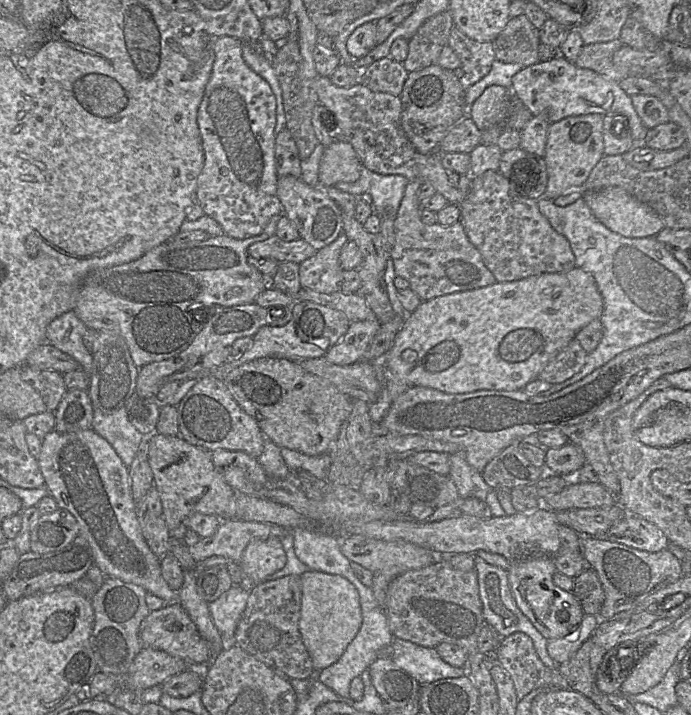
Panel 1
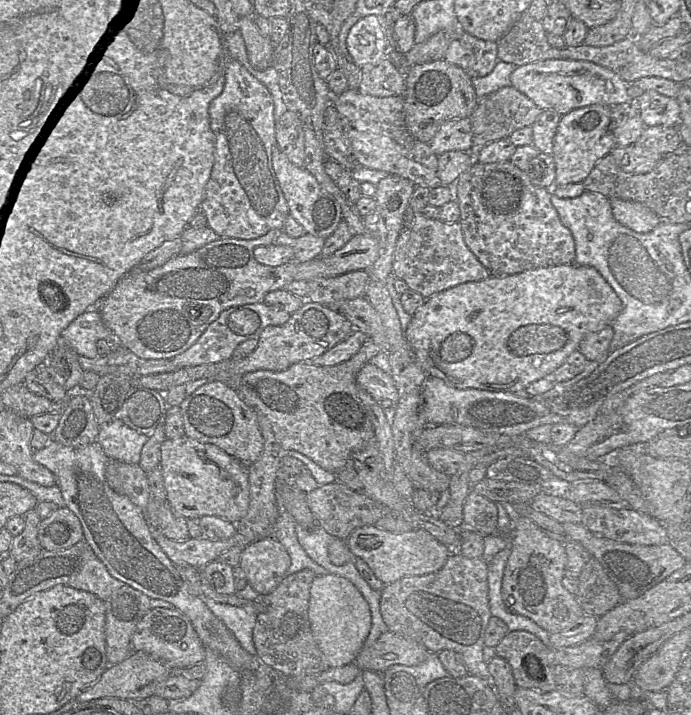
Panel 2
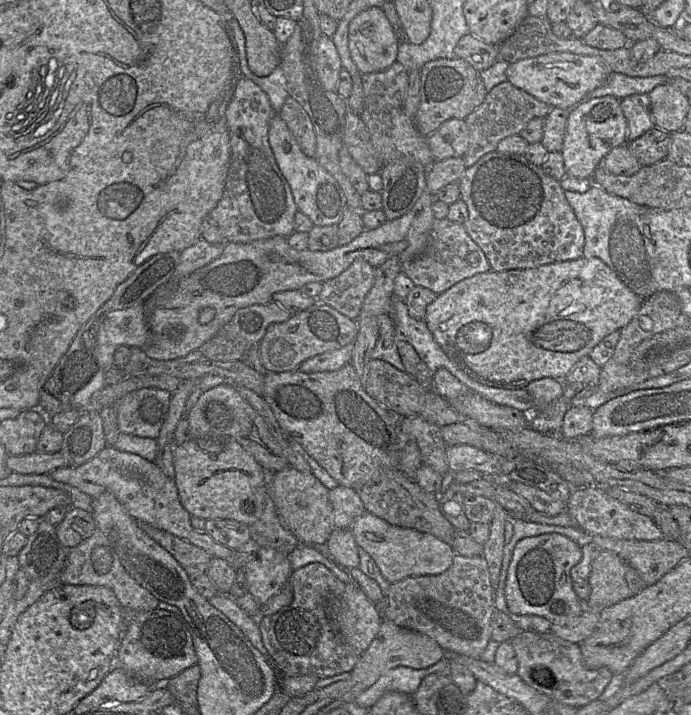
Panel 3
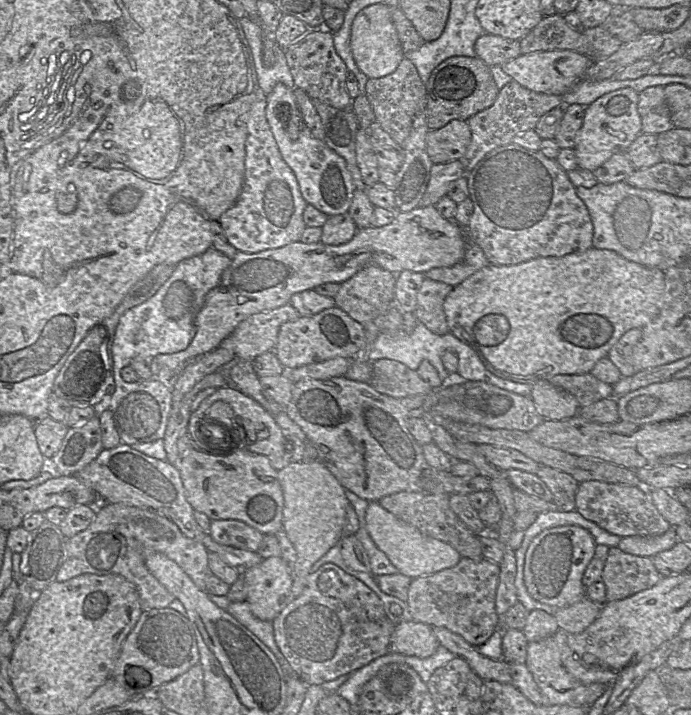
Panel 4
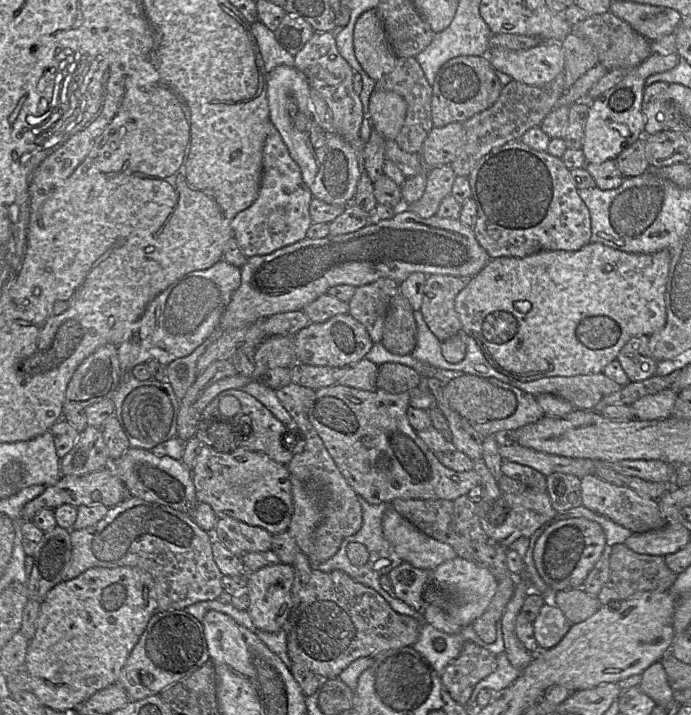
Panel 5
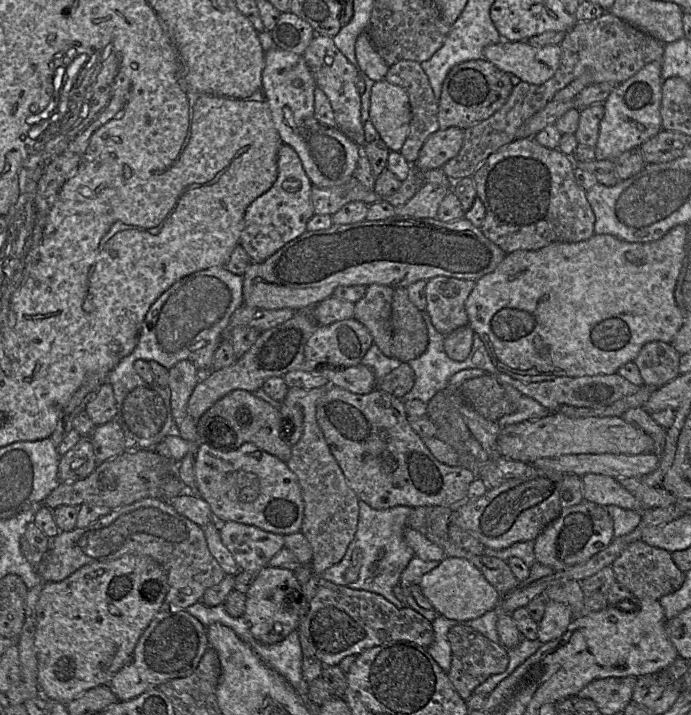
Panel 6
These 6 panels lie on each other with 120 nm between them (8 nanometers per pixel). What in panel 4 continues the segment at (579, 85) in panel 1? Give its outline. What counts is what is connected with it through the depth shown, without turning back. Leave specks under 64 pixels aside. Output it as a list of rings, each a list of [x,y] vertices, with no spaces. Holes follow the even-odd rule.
[[[570,50],[537,51],[520,54],[501,65],[503,71],[521,86],[544,94],[562,96],[581,81],[592,60],[584,54]]]

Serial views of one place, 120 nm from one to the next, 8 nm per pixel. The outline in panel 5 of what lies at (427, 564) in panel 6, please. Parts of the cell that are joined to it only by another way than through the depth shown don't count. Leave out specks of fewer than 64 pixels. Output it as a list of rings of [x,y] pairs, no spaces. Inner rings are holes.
[[[407,562],[394,567],[388,574],[395,598],[422,614],[425,607],[424,590],[430,585],[432,571],[416,568]]]

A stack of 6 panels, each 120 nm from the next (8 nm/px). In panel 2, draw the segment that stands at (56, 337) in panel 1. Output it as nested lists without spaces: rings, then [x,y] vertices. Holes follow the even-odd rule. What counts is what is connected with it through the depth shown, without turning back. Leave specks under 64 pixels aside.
[[[91,309],[78,316],[61,334],[61,344],[71,348],[79,356],[98,357],[97,341],[101,327],[99,312]]]

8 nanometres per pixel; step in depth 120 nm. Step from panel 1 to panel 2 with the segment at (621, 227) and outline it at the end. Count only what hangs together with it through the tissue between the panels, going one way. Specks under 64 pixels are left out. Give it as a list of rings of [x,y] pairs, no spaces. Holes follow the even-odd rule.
[[[610,199],[612,214],[617,222],[637,233],[649,233],[661,219],[647,206],[629,200]]]

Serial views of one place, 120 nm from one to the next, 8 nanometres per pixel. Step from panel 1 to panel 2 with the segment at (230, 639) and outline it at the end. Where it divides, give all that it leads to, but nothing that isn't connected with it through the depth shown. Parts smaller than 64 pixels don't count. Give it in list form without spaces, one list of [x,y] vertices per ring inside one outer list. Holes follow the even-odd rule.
[[[210,598],[204,599],[204,601],[211,612],[231,631],[242,648],[255,656],[253,628],[256,623],[257,613],[254,606],[233,606],[216,602]]]

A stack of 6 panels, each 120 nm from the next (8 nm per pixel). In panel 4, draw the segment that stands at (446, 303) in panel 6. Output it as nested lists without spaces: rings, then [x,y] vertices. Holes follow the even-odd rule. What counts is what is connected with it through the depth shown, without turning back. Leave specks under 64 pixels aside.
[[[424,278],[417,293],[414,315],[427,329],[438,335],[449,333],[443,303],[453,287],[438,281]]]

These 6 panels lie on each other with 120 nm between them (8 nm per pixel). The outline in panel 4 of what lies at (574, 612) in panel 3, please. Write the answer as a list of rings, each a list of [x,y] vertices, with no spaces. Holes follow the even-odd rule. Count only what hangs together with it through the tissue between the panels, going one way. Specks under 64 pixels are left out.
[[[563,525],[543,530],[530,543],[524,564],[524,583],[529,595],[553,608],[570,606],[586,597],[582,577],[595,553],[591,533],[577,525]]]

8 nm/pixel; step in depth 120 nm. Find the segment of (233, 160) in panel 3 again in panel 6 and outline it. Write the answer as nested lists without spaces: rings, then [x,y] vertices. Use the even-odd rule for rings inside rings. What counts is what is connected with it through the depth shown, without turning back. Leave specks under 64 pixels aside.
[[[285,143],[278,150],[277,168],[277,179],[272,187],[256,198],[245,211],[239,245],[246,251],[252,263],[265,261],[285,244],[303,234],[307,230],[307,222],[314,215],[311,201],[313,185],[299,156]]]

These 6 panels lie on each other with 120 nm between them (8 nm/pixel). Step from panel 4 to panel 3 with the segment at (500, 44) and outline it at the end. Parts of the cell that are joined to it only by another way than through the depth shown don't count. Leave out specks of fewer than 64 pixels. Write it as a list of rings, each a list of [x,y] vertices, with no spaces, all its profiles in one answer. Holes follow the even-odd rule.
[[[472,34],[464,35],[454,52],[456,58],[465,60],[478,72],[488,69],[499,59],[498,45],[485,43]]]

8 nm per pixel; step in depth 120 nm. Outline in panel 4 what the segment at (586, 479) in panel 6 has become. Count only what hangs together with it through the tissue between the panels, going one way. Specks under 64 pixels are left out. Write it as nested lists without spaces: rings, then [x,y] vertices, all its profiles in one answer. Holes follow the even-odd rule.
[[[596,480],[579,483],[575,510],[585,519],[617,536],[656,536],[667,532],[671,525],[653,504],[647,488],[626,486]]]

